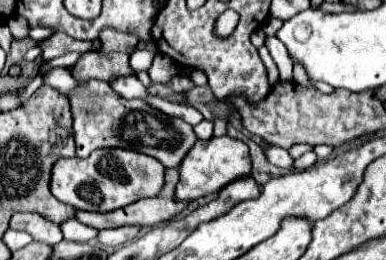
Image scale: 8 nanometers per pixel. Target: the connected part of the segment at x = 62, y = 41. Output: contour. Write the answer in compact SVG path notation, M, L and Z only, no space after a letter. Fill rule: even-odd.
M54 33L52 37L40 41L38 47L42 49L42 57L44 57L46 61L50 61L50 59L54 59L54 57L60 57L60 55L68 53L68 51L82 51L82 53L86 53L86 51L90 51L92 43L90 43L90 41L72 39L72 37L68 37L66 33Z

